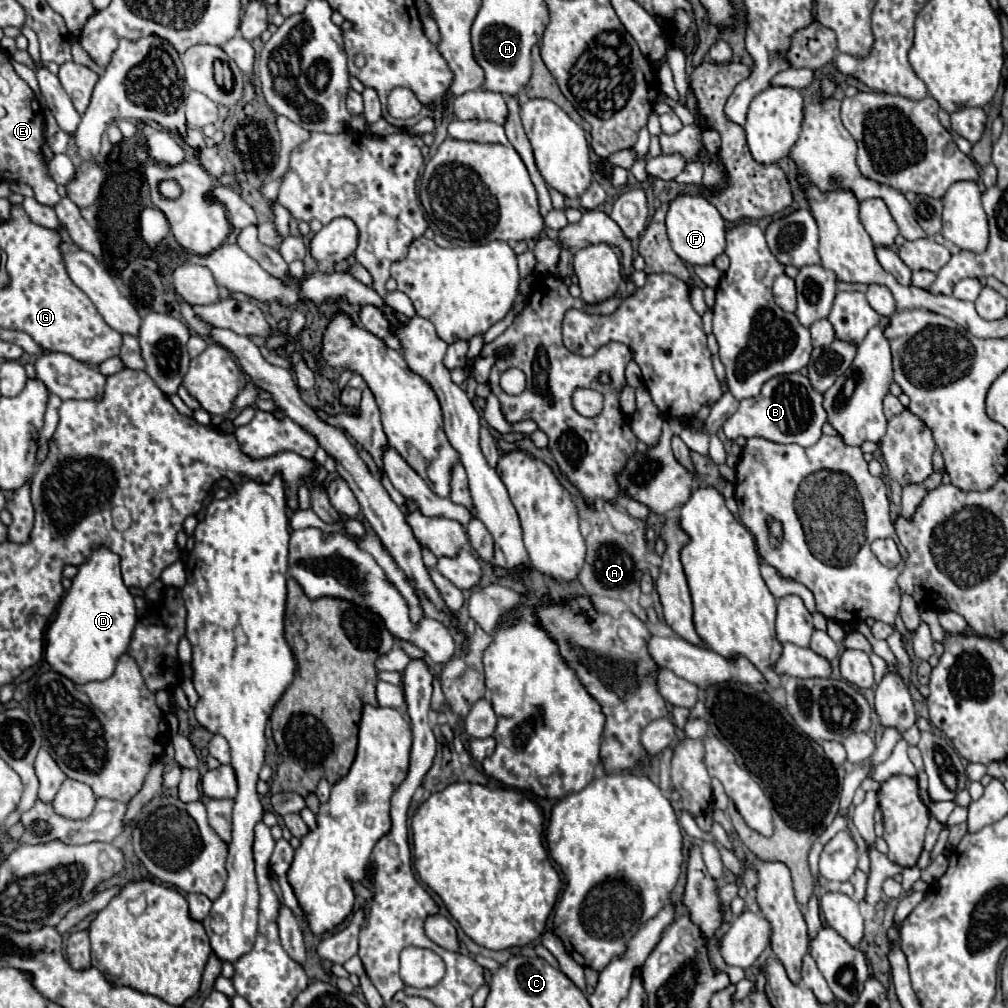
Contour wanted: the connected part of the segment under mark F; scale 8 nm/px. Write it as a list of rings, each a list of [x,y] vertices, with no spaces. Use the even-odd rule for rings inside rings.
[[[680,194],[670,202],[670,210],[666,214],[668,238],[672,242],[672,250],[690,266],[714,266],[716,256],[724,254],[726,248],[726,222],[720,212],[700,194]]]

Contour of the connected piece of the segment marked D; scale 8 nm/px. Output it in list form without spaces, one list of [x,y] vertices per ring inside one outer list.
[[[106,546],[92,550],[88,562],[78,566],[72,588],[60,602],[58,614],[46,634],[44,658],[52,670],[76,684],[106,680],[112,676],[116,660],[126,652],[136,626],[136,608],[120,572],[120,556]]]

